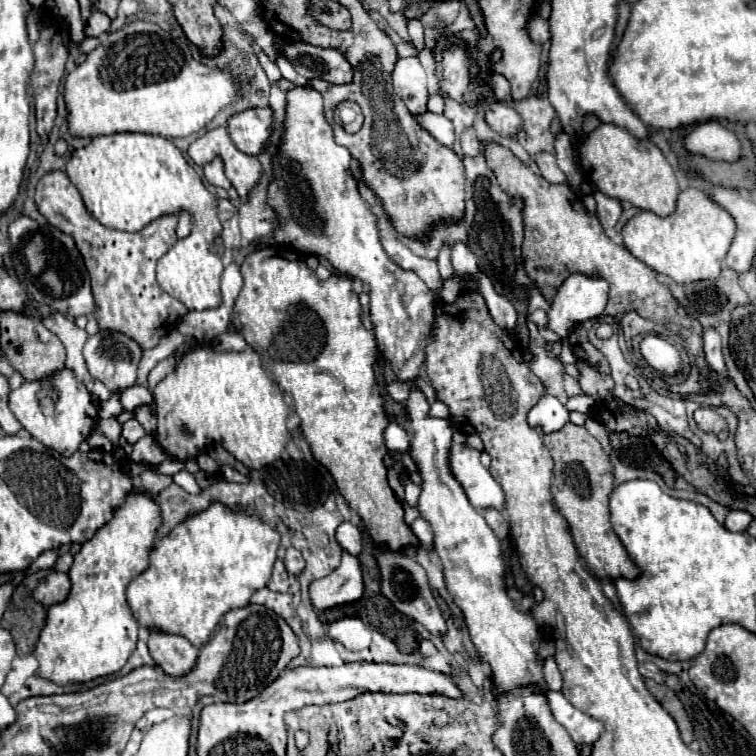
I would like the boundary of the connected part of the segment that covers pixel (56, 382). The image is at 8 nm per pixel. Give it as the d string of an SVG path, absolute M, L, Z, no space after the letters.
M67 367L37 381L23 381L19 389L9 393L9 409L29 431L29 435L39 439L45 447L59 451L63 457L71 457L79 445L95 431L99 421L97 401Z

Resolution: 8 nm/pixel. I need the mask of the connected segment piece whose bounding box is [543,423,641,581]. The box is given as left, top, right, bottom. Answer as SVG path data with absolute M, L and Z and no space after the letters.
M567 423L557 433L545 435L543 443L555 461L551 485L555 507L567 519L575 547L585 559L589 571L599 581L615 581L621 577L637 579L641 571L627 555L625 547L621 545L619 537L613 533L613 527L609 523L609 493L615 487L615 475L609 455L601 449L599 441L587 433L585 427L577 427L573 423Z

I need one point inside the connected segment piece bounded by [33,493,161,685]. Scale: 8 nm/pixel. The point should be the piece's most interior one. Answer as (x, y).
(91, 634)

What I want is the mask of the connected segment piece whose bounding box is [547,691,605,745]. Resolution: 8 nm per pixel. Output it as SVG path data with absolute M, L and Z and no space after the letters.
M547 691L549 697L549 705L553 711L553 717L569 731L569 735L573 737L575 743L585 745L585 743L593 743L597 741L597 737L601 737L601 733L605 731L605 725L601 725L601 721L581 713L579 709L575 709L559 691Z

